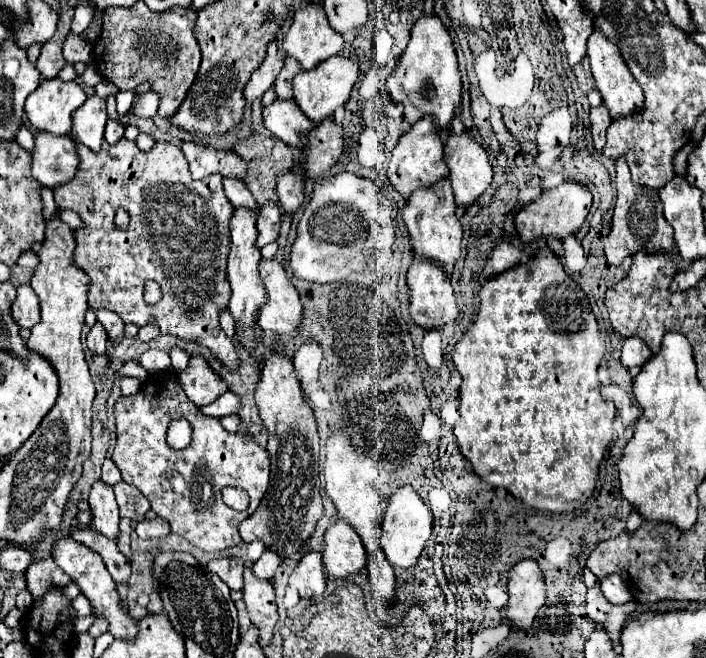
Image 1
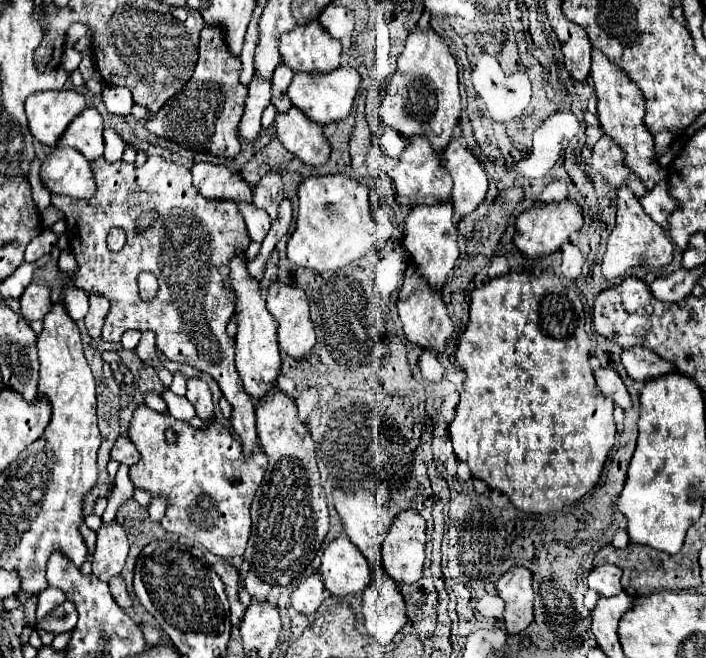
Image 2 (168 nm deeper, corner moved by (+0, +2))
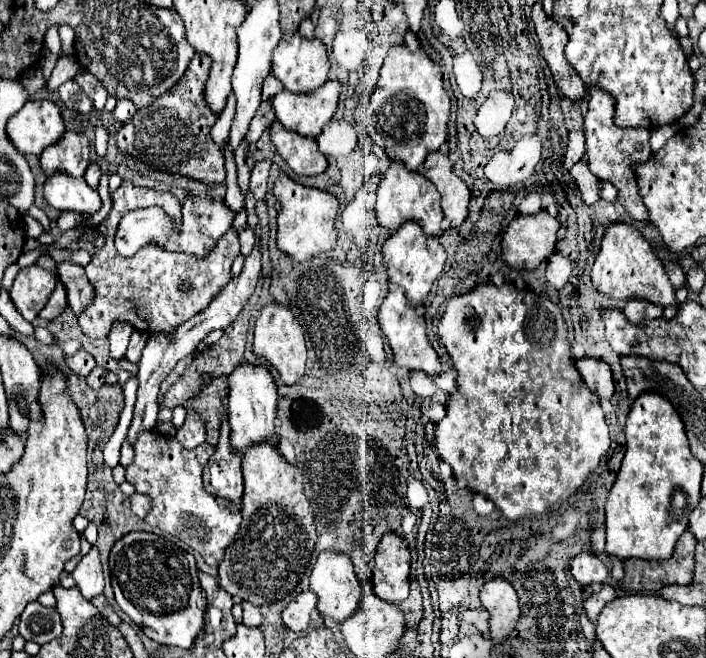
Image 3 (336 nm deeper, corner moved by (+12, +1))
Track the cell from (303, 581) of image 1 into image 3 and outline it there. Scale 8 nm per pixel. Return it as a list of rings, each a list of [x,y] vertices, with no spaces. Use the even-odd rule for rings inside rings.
[[[312,592],[298,594],[282,612],[282,620],[288,630],[304,632],[310,626],[310,614],[316,608],[316,596]]]

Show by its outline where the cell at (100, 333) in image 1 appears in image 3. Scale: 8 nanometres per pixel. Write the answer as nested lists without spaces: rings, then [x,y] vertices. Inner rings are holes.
[[[64,260],[56,264],[56,272],[60,276],[60,282],[66,288],[70,308],[74,310],[74,314],[80,314],[84,306],[92,302],[92,284],[84,276],[84,268],[80,264]]]

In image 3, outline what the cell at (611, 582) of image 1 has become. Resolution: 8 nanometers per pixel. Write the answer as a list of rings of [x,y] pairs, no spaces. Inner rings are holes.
[[[582,550],[574,560],[572,560],[572,576],[586,586],[598,586],[606,580],[608,568],[602,564],[602,560],[594,554],[594,550]]]

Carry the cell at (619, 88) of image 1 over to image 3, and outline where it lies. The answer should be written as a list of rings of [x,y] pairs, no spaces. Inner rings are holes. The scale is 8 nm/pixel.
[[[590,90],[590,102],[588,102],[588,114],[584,116],[584,136],[586,136],[586,162],[594,176],[604,178],[612,182],[618,188],[618,202],[626,208],[630,218],[650,224],[648,210],[644,210],[644,204],[640,202],[640,196],[636,194],[636,184],[632,182],[632,166],[636,162],[642,162],[652,152],[650,148],[650,130],[645,128],[621,128],[612,122],[614,114],[614,102],[610,94],[604,94],[602,90]]]

